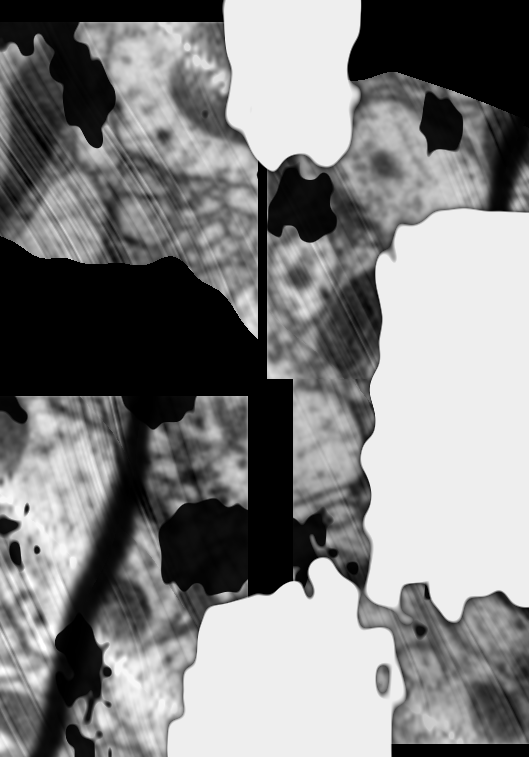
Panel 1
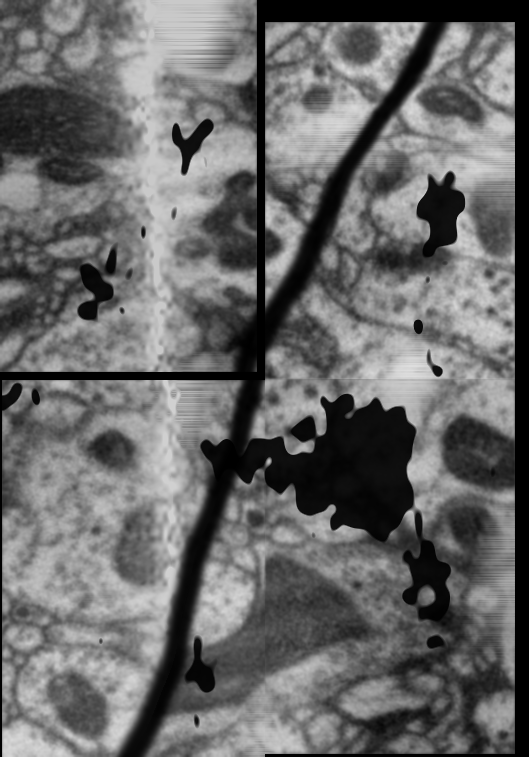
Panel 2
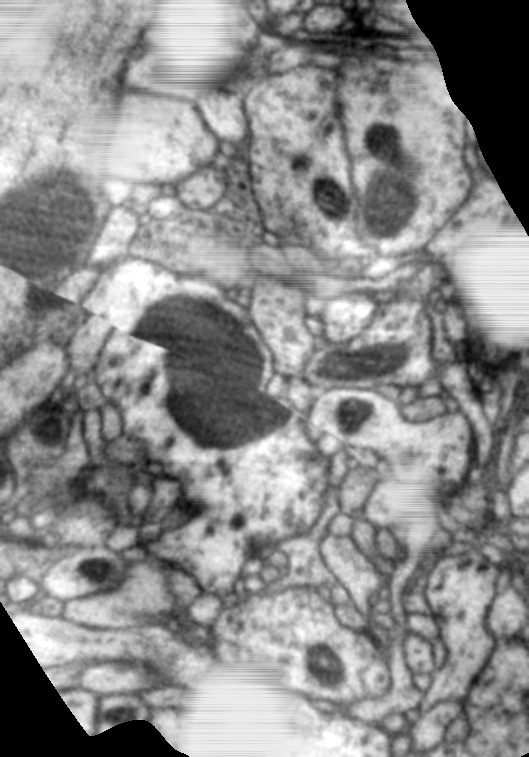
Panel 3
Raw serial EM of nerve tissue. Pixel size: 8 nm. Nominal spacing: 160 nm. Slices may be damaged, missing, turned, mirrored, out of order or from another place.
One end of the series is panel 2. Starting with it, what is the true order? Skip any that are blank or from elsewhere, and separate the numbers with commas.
2, 3, 1

